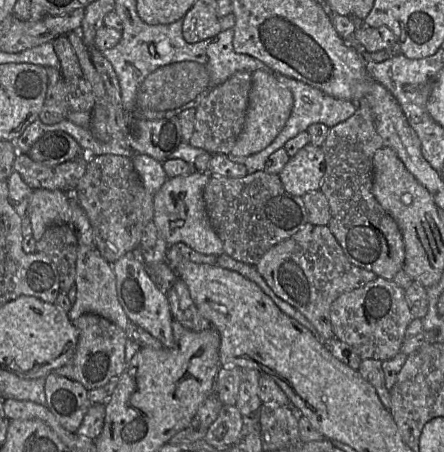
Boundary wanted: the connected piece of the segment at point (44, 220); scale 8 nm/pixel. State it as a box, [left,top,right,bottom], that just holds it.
[26,190,70,242]

